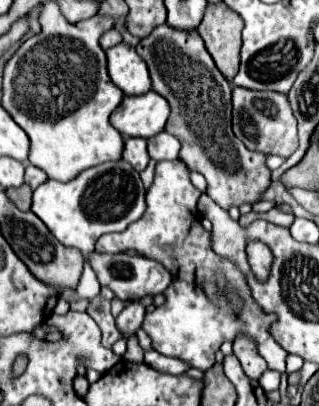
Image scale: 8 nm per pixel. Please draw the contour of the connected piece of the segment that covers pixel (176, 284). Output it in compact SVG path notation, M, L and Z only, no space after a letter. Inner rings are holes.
M182 160L158 162L154 184L146 194L146 212L142 214L142 218L130 224L130 228L120 234L102 236L96 244L96 252L116 254L126 250L138 250L142 256L162 262L174 276L170 288L164 292L166 304L146 314L142 324L142 328L152 338L152 348L160 354L174 356L190 364L192 368L206 372L214 364L214 354L220 350L222 342L234 340L238 332L244 332L258 342L258 352L264 356L270 370L286 372L288 352L268 334L268 324L274 322L274 316L264 314L258 304L254 304L248 284L244 282L244 276L238 272L238 268L234 268L234 264L222 260L220 256L214 256L210 248L210 232L200 226L200 216L196 208L198 198L200 190L192 186L190 170ZM218 268L226 272L230 284L234 284L234 288L238 288L238 292L242 292L242 298L246 300L246 308L240 314L232 314L224 300L220 308L216 308L204 294L204 282L216 282L214 272Z

